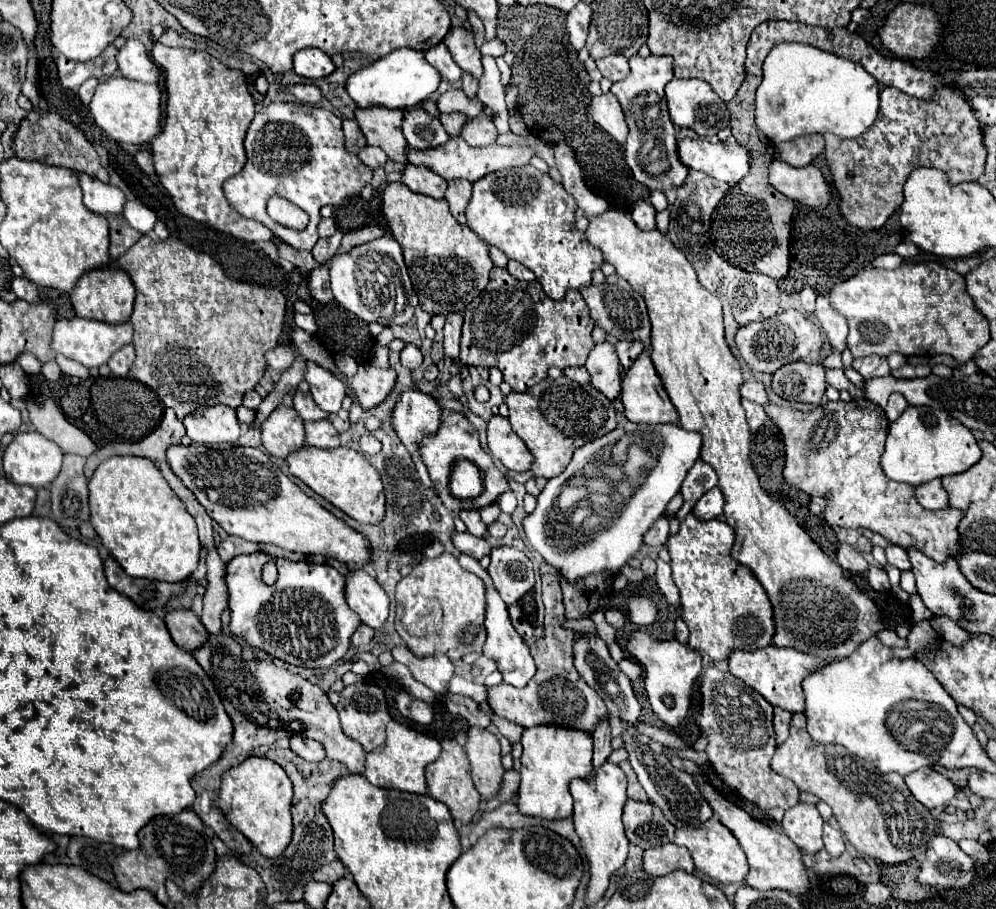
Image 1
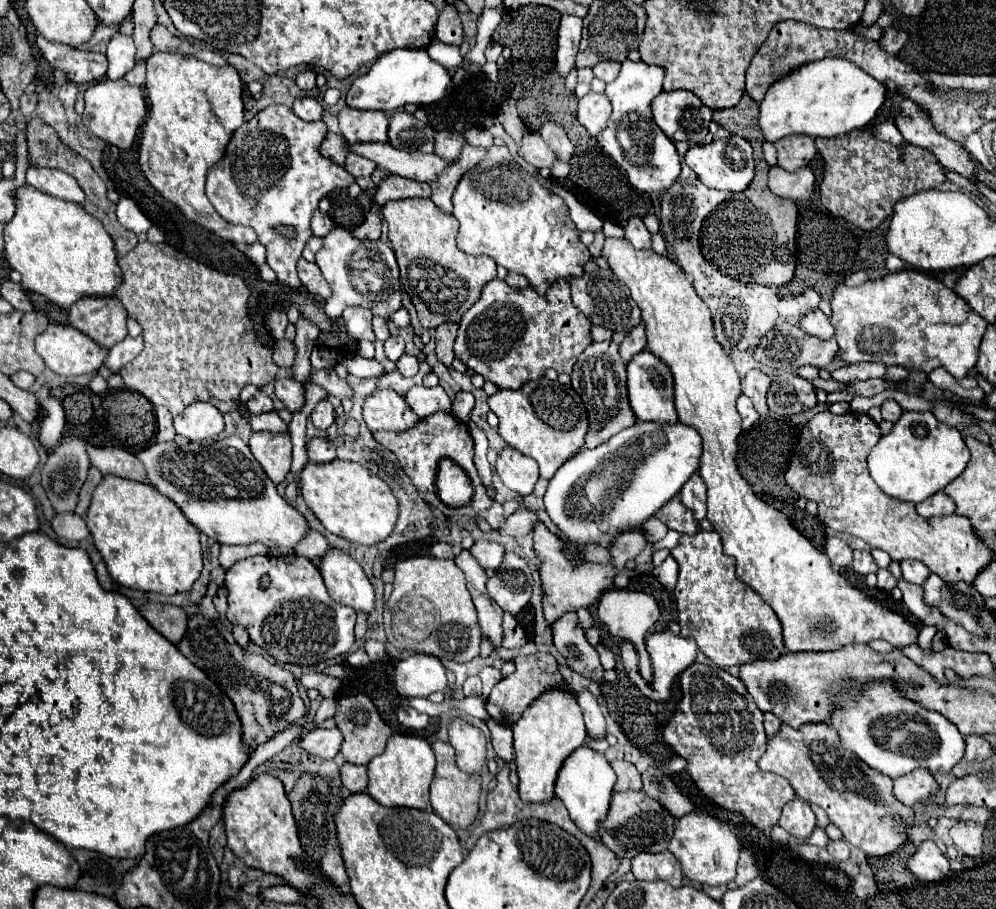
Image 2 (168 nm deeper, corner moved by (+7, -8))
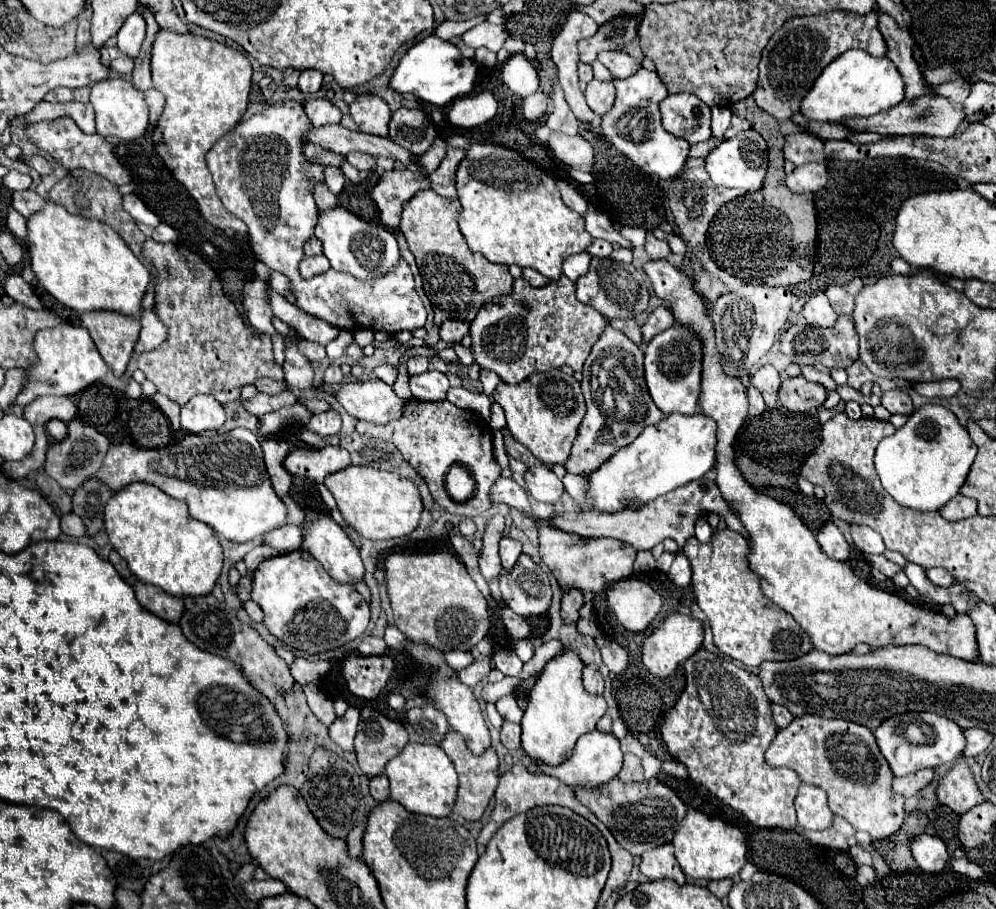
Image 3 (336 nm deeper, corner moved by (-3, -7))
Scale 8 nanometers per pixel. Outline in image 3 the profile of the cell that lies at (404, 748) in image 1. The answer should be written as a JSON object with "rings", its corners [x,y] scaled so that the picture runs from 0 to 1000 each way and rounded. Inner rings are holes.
{"rings":[[[409,817],[409,822],[389,839],[387,850],[391,855],[391,877],[403,883],[413,894],[433,899],[453,897],[453,888],[459,872],[459,850],[455,839],[441,820]]]}

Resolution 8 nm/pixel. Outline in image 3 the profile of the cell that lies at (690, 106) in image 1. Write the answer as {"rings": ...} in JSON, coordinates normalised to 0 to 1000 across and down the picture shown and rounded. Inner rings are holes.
{"rings":[[[680,102],[668,107],[664,113],[666,140],[678,151],[704,157],[714,153],[714,120],[694,102]]]}

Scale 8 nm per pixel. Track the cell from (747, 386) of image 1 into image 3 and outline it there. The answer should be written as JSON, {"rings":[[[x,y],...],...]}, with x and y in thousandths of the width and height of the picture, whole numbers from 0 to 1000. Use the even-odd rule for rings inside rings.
{"rings":[[[776,402],[762,404],[752,415],[752,421],[764,430],[770,448],[778,448],[778,443],[780,443],[780,430],[784,426],[784,413],[782,413],[782,408]]]}

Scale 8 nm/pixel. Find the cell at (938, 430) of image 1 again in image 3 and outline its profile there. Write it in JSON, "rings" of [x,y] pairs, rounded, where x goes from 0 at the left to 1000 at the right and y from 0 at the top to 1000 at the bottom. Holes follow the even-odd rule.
{"rings":[[[933,443],[919,450],[905,472],[883,487],[879,516],[887,538],[903,556],[921,562],[943,562],[963,542],[979,501],[981,492],[961,459],[951,448]]]}

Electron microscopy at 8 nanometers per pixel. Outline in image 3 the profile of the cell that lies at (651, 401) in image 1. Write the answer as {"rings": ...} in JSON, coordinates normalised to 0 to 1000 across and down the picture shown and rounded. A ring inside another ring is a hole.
{"rings":[[[672,360],[652,375],[648,382],[648,419],[656,443],[668,454],[698,457],[704,430],[704,375],[686,360]]]}

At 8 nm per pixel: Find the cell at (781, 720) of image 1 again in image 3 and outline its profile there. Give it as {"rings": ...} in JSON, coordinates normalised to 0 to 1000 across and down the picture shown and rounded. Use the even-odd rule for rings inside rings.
{"rings":[[[774,776],[774,782],[776,782],[776,791],[778,791],[778,795],[780,795],[780,800],[782,802],[786,802],[786,800],[790,800],[794,793],[796,793],[796,787],[786,778],[786,776]]]}

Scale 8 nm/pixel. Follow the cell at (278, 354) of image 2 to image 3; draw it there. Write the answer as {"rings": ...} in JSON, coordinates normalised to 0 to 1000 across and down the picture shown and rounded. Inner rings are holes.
{"rings":[[[302,373],[298,377],[298,384],[312,397],[312,399],[318,399],[322,395],[326,395],[326,382],[322,382],[320,377],[314,377],[314,375],[308,375],[308,373]]]}

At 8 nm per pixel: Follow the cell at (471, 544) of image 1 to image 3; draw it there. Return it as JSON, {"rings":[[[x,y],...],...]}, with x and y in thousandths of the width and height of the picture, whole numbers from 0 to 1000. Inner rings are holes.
{"rings":[[[505,591],[501,597],[501,611],[503,611],[503,622],[511,628],[517,622],[519,613],[523,611],[523,597],[517,593]]]}

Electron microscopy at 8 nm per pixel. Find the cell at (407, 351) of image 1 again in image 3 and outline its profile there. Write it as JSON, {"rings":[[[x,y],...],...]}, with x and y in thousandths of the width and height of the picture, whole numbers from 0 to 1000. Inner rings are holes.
{"rings":[[[415,393],[409,397],[409,408],[411,408],[411,413],[423,413],[431,406],[429,402],[431,402],[429,393]]]}

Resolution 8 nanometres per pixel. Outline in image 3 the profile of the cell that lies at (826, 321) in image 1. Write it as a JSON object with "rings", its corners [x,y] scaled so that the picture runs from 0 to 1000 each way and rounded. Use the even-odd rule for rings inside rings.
{"rings":[[[826,322],[814,327],[806,338],[806,349],[816,360],[836,360],[840,355],[840,344],[834,340],[830,327]]]}

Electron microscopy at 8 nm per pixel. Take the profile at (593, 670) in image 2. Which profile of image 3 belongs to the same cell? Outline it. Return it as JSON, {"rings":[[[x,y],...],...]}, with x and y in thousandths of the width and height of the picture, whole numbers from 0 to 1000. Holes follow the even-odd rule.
{"rings":[[[573,648],[563,659],[563,681],[569,688],[575,688],[581,681],[581,670],[583,668],[585,668],[585,655],[583,655],[583,650]]]}

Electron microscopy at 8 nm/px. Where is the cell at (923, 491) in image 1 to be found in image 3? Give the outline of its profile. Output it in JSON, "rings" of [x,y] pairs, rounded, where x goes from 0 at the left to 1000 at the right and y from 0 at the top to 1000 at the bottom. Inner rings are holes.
{"rings":[[[959,545],[953,553],[949,553],[949,558],[945,558],[945,567],[953,573],[971,571],[979,564],[981,564],[979,549],[973,549],[973,547],[967,547],[967,545]]]}

